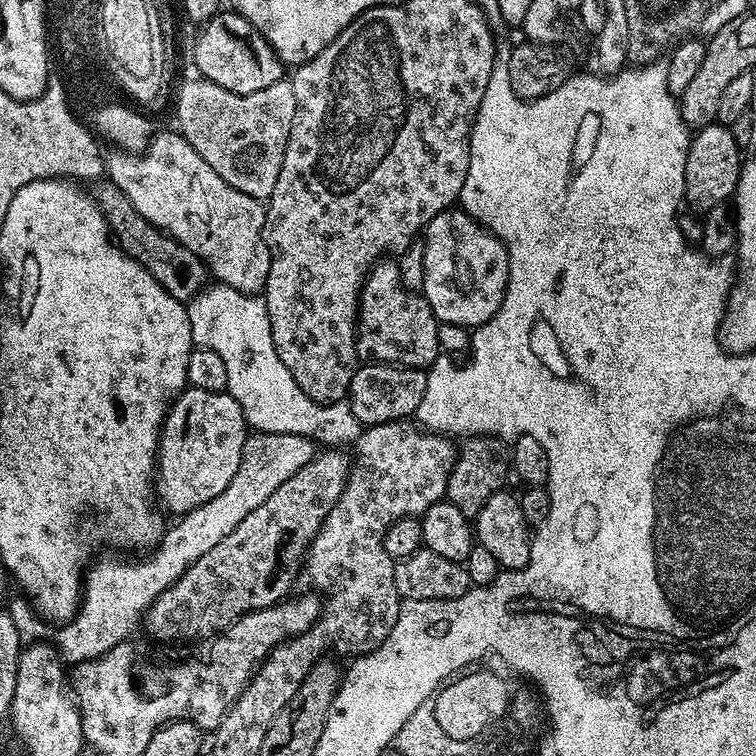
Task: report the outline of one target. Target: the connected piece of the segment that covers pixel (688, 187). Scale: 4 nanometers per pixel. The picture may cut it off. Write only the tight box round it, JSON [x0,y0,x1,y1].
[684,122,742,210]

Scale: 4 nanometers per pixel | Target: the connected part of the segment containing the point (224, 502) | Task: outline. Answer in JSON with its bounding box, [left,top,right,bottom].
[50,431,318,666]

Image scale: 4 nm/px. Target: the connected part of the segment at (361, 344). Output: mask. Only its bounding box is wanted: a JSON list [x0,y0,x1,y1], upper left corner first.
[356,258,442,369]

